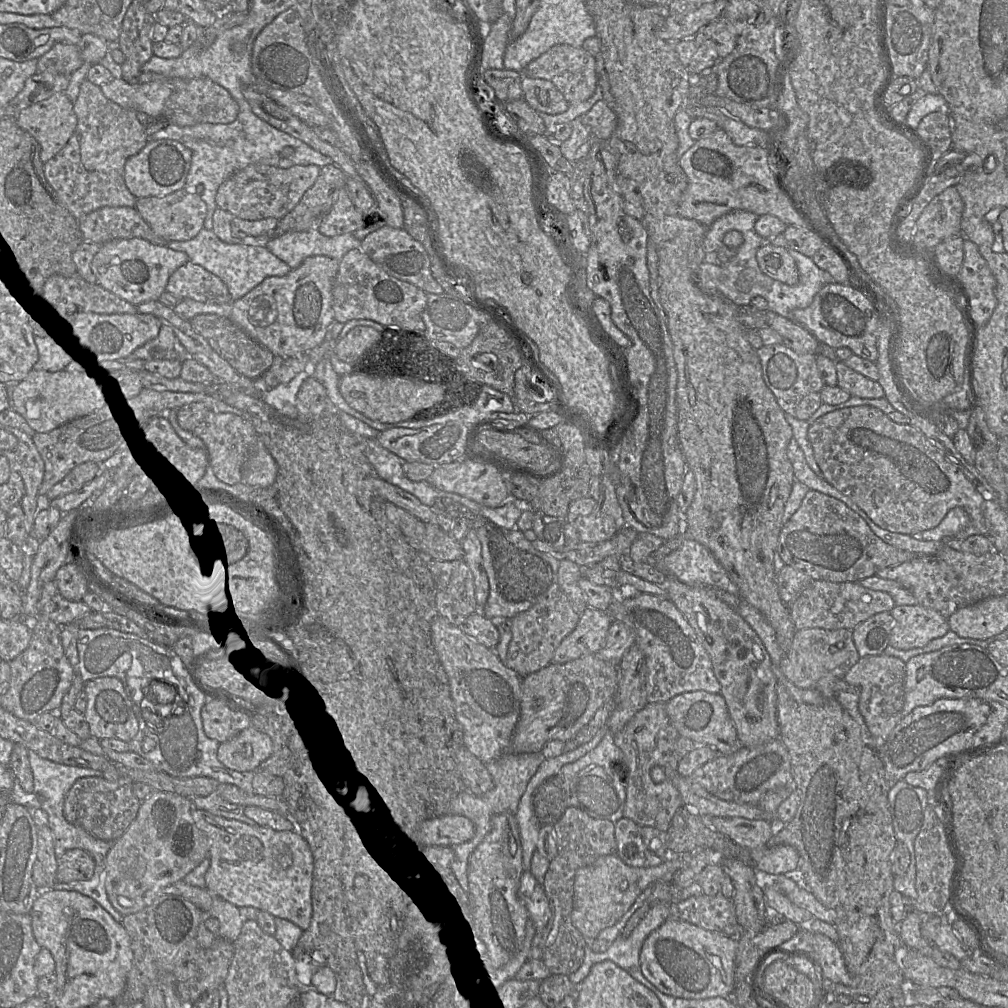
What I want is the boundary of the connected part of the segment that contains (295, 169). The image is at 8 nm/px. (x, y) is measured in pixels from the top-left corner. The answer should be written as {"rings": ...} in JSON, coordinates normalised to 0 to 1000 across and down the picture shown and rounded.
{"rings":[[[249,163],[226,176],[216,187],[214,202],[217,207],[242,218],[274,216],[278,218],[298,200],[317,171],[313,164],[293,164],[279,168],[263,163]]]}

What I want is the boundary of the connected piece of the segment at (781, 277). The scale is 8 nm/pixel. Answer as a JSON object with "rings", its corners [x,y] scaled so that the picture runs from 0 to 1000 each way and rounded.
{"rings":[[[759,240],[753,245],[750,257],[754,268],[764,276],[781,283],[792,281],[792,266],[782,246]]]}

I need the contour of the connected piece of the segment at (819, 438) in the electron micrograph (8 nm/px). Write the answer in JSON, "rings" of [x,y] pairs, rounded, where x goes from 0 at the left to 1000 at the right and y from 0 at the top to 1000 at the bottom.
{"rings":[[[862,402],[846,403],[831,406],[813,414],[809,419],[804,421],[802,425],[802,436],[809,456],[815,468],[815,473],[832,488],[842,493],[850,500],[872,523],[883,528],[910,532],[918,526],[926,525],[931,522],[941,506],[952,503],[955,504],[966,517],[966,522],[971,525],[971,530],[979,532],[979,517],[975,511],[975,493],[973,490],[969,487],[964,477],[958,472],[954,465],[945,459],[939,451],[927,441],[912,426],[904,421],[888,420],[874,407]]]}

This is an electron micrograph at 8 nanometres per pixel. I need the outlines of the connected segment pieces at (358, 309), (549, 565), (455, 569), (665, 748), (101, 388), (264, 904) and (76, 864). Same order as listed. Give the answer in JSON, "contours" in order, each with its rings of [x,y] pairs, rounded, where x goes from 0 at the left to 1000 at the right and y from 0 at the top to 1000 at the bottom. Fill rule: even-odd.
{"contours":[[[[349,247],[337,258],[329,285],[331,317],[342,321],[347,317],[372,318],[394,331],[421,332],[419,311],[424,303],[424,291],[412,283],[386,274],[358,247]]],[[[487,517],[471,526],[477,540],[478,560],[485,577],[482,600],[478,607],[473,608],[485,615],[507,615],[515,608],[526,604],[548,578],[553,578],[556,558],[547,551],[532,546],[519,528],[513,525],[499,526]]],[[[460,556],[446,558],[425,557],[425,563],[433,581],[432,600],[435,610],[449,621],[456,622],[462,614],[473,607],[468,568]]],[[[642,697],[608,730],[610,739],[618,747],[618,755],[612,759],[616,775],[621,780],[618,811],[626,813],[635,820],[648,820],[663,825],[669,809],[679,798],[670,781],[675,753],[670,740],[674,727],[661,706],[661,697]],[[652,760],[658,762],[661,769],[661,773],[653,778],[646,772],[646,764]]],[[[64,365],[57,369],[32,366],[12,388],[11,404],[37,430],[47,430],[73,416],[85,413],[103,401],[109,390],[105,369],[73,368]]],[[[199,803],[191,804],[190,810],[207,831],[208,859],[203,868],[203,881],[207,885],[235,900],[248,899],[288,913],[301,924],[307,920],[312,851],[299,827],[249,819]]],[[[78,841],[68,842],[57,851],[56,873],[60,876],[88,873],[94,862],[90,847]]]]}

